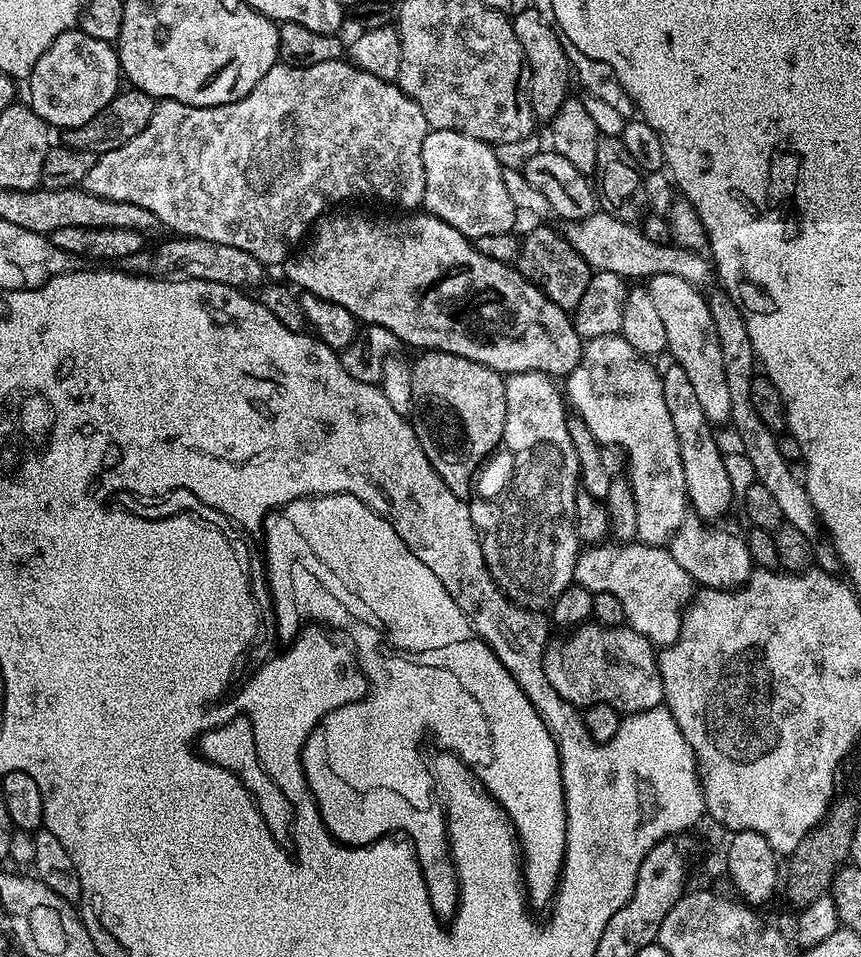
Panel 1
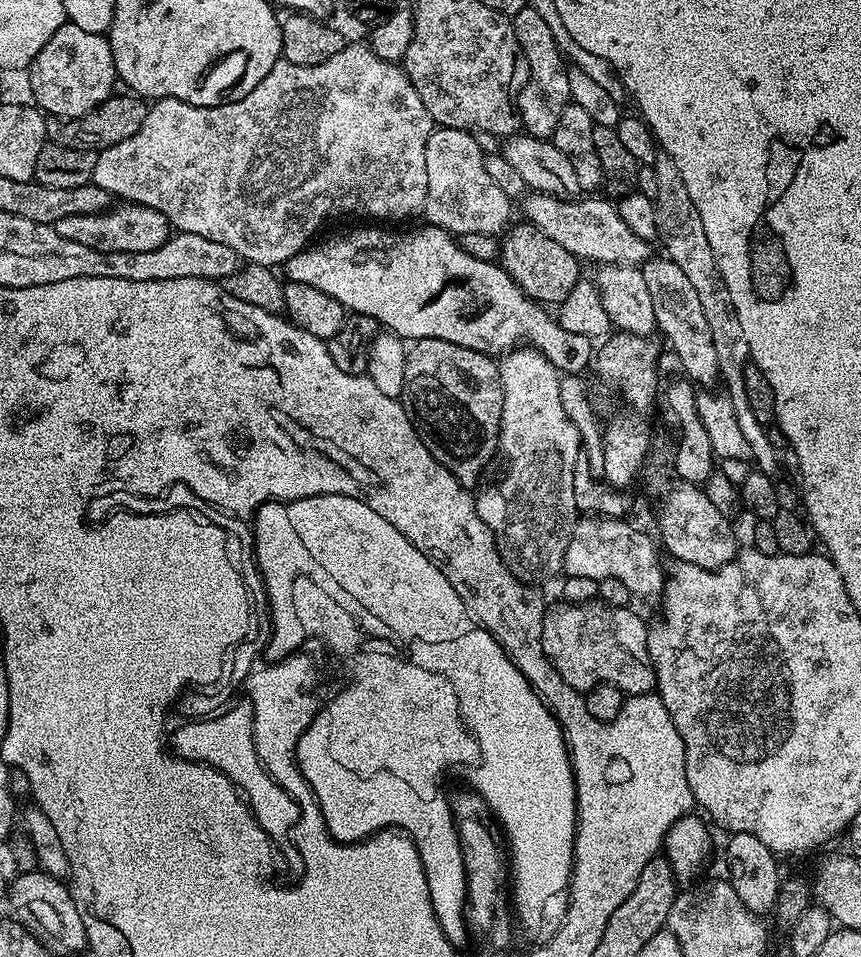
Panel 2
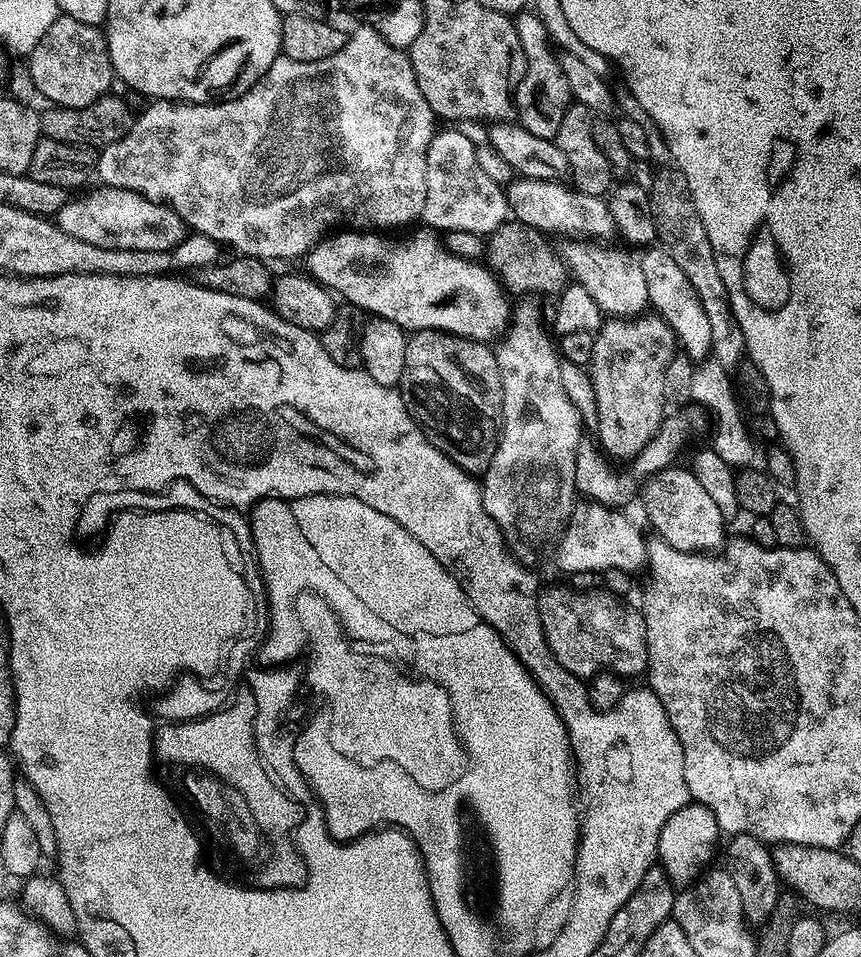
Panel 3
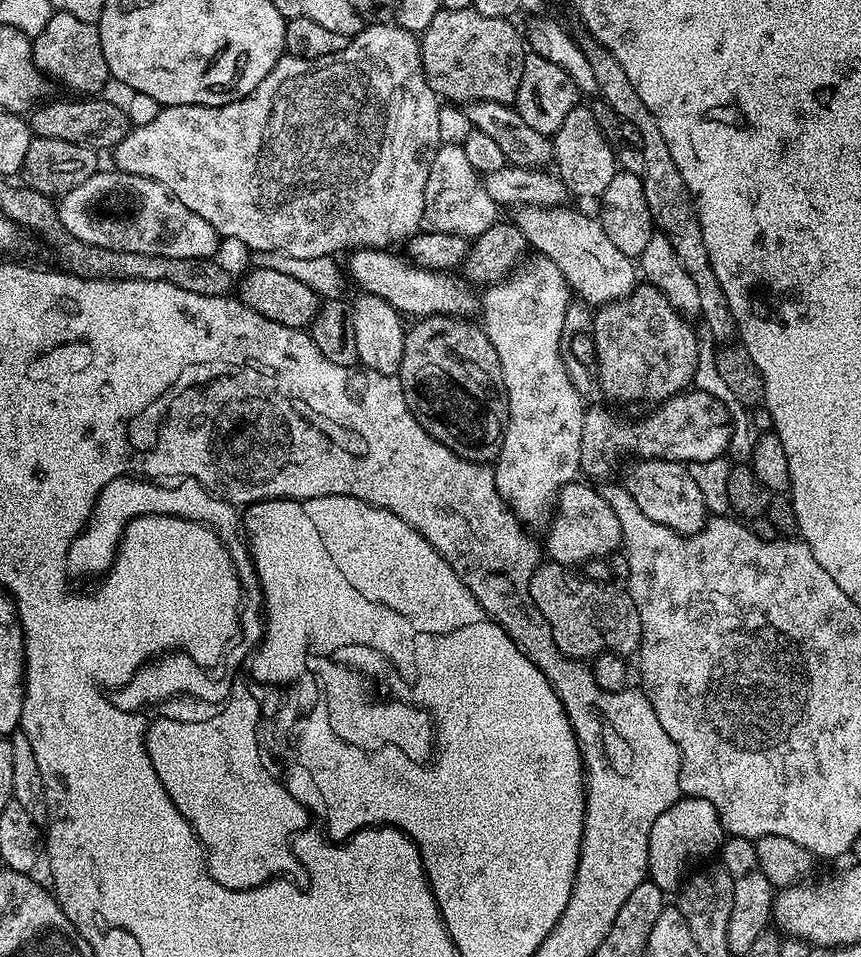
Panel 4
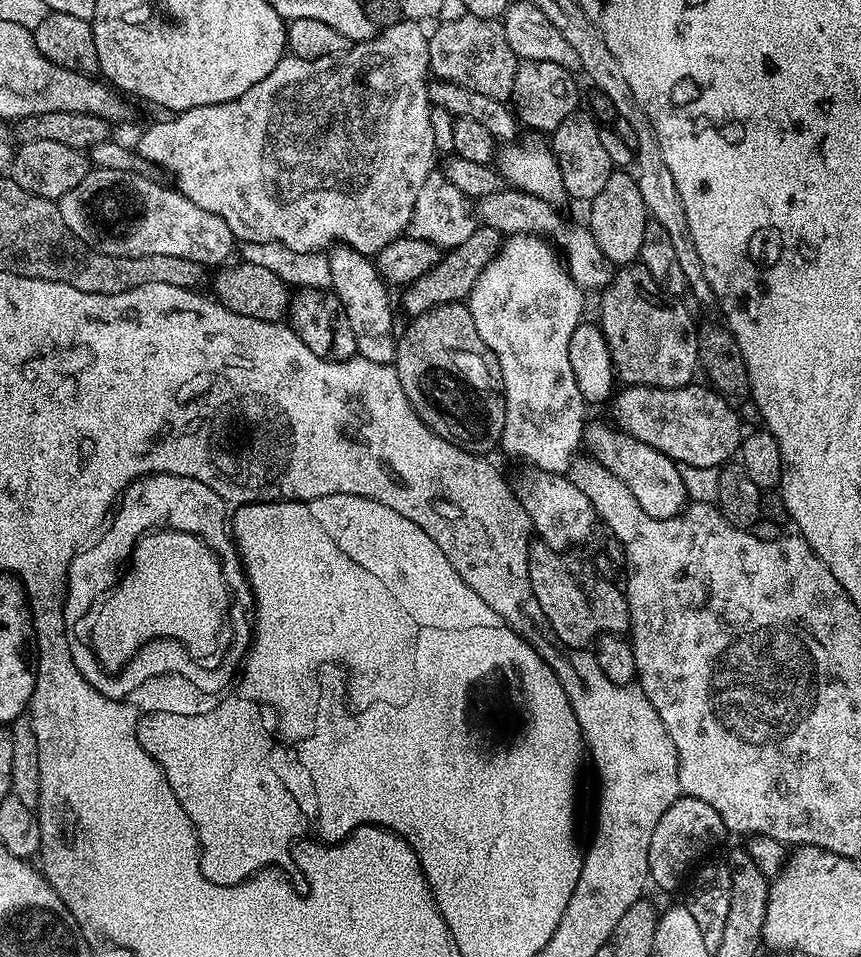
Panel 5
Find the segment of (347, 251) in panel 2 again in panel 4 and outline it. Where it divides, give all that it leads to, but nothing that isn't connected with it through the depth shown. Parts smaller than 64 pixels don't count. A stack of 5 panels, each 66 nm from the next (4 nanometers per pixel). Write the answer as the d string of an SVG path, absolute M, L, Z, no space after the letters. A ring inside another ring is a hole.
M357 248L347 257L347 275L360 287L361 293L377 296L394 306L405 317L423 318L437 314L447 314L461 318L475 317L478 312L478 296L467 280L447 272L432 272L417 268L403 255L395 256L395 251L382 248Z

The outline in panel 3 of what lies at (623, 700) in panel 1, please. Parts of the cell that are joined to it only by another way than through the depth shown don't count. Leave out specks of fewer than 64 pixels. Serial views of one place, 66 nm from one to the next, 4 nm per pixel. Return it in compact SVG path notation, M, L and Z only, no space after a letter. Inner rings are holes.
M569 586L545 587L536 602L546 642L570 674L587 678L607 670L631 678L647 669L646 626L639 607L627 608L625 601L612 592L580 591Z

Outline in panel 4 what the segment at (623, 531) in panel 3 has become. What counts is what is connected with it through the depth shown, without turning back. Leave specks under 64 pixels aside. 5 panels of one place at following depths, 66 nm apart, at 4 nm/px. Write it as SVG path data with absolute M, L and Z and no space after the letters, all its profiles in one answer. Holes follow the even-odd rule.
M580 483L567 484L560 490L558 511L553 515L546 529L546 535L548 535L547 559L551 563L583 566L588 560L611 557L621 547L618 518L614 510L610 510L603 491L595 492L591 488L593 487L591 483Z

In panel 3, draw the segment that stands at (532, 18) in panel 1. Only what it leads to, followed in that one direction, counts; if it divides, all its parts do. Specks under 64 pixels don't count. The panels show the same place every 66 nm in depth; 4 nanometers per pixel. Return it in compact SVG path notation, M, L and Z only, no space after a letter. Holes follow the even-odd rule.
M547 35L527 37L524 40L524 53L528 59L526 74L522 82L516 88L516 99L514 101L514 112L518 117L518 123L530 134L537 138L555 140L558 134L558 126L562 126L562 118L566 118L568 105L573 103L573 97L566 74L562 72L562 66L557 53L551 52L550 40Z

